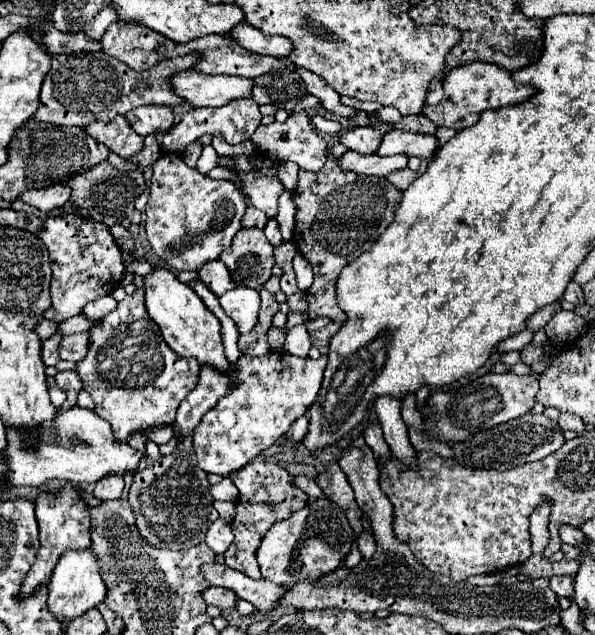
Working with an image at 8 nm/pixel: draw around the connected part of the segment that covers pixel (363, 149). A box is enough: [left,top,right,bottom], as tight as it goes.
[340,126,382,154]

